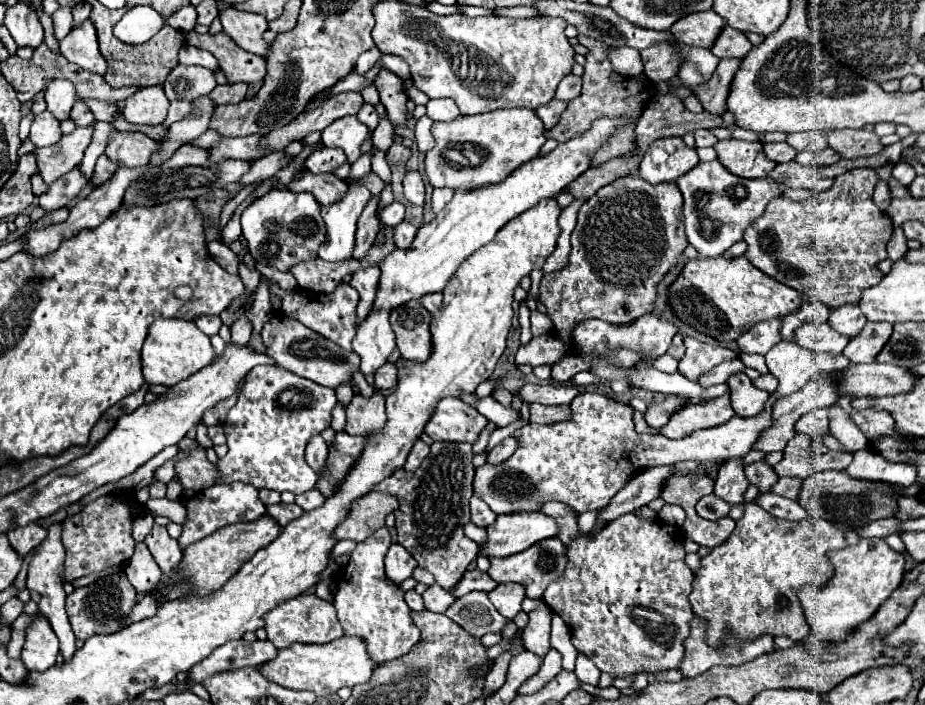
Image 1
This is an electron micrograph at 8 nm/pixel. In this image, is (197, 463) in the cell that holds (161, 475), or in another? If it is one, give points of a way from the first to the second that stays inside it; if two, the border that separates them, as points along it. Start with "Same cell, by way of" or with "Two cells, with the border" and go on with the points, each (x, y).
Two cells, with the border (176, 476), (176, 470), (174, 469), (176, 463), (190, 455), (189, 451), (177, 452)

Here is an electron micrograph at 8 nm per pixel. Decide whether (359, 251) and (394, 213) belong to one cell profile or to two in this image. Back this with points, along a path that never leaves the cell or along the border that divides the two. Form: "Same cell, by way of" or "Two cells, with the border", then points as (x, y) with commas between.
Two cells, with the border (378, 208), (375, 212), (375, 216), (378, 217), (381, 224)

